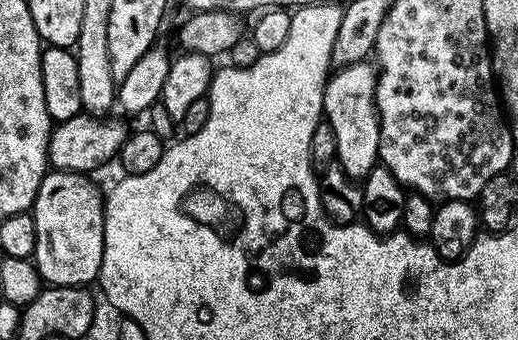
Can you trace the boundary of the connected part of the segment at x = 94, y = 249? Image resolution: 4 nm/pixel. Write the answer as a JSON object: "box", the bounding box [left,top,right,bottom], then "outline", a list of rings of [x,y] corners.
{"box":[32,170,104,287],"outline":[[[51,170],[40,181],[32,208],[36,249],[32,262],[43,284],[52,287],[86,287],[100,273],[104,257],[104,191],[81,171]]]}

